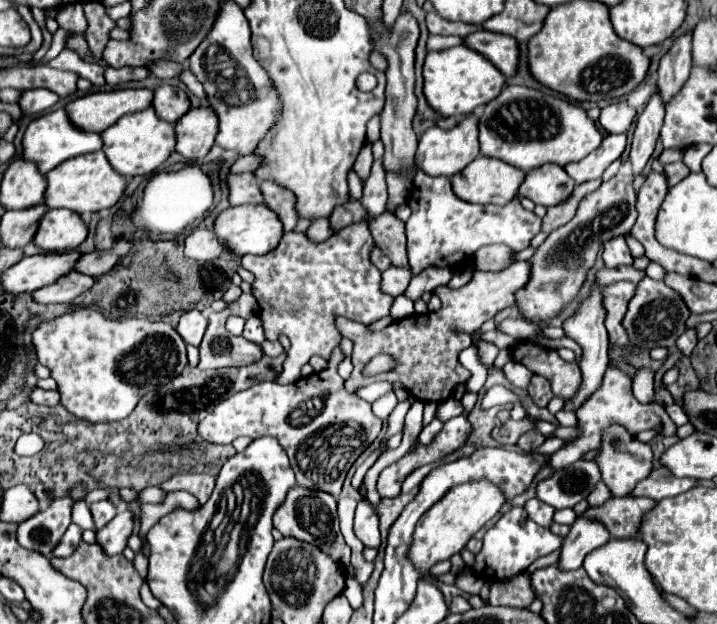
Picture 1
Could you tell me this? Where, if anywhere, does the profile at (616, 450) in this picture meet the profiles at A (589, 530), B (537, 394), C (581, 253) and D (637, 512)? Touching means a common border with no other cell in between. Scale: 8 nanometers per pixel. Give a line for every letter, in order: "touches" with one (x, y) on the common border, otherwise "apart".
A: apart
B: apart
C: apart
D: touches (620, 496)

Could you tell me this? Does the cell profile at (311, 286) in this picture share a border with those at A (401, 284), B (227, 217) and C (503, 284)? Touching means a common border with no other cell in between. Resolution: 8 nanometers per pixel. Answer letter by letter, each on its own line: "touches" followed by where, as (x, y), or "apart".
A: touches (382, 289)
B: touches (268, 251)
C: touches (347, 319)

